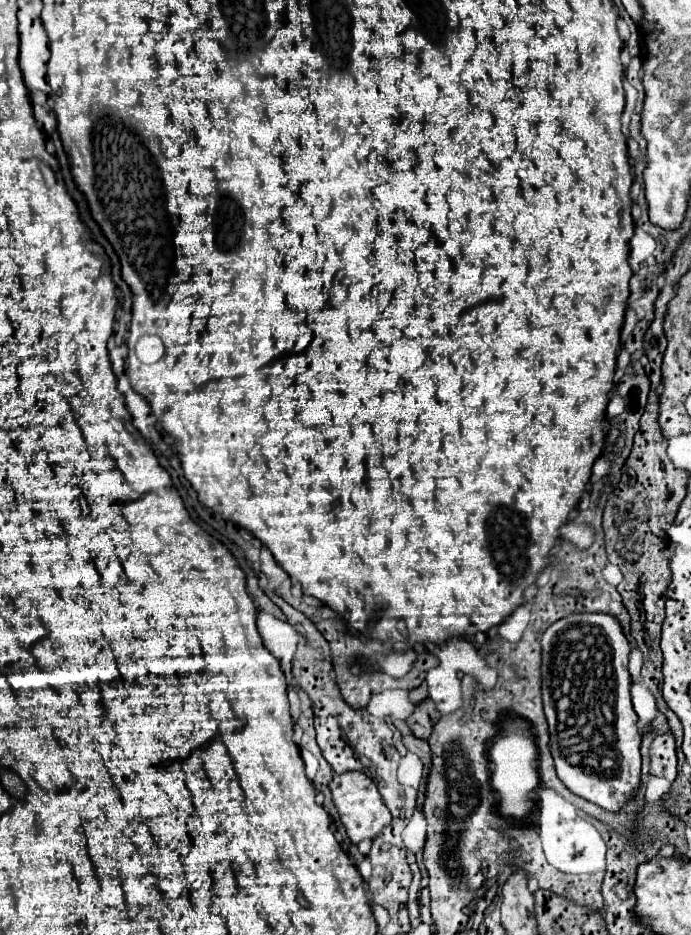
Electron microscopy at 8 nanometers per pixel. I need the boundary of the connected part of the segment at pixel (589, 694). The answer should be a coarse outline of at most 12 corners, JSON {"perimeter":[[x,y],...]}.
{"perimeter":[[608,613],[540,639],[550,753],[618,811],[640,785],[628,639]]}

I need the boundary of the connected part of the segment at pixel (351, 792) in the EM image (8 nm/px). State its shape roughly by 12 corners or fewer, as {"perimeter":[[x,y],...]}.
{"perimeter":[[364,773],[334,775],[332,801],[354,845],[392,821]]}

